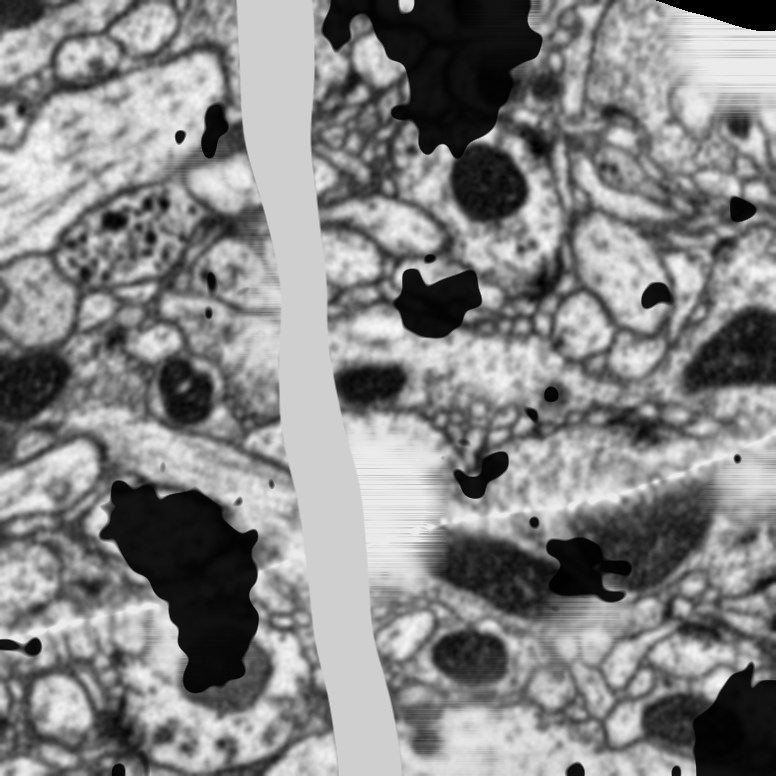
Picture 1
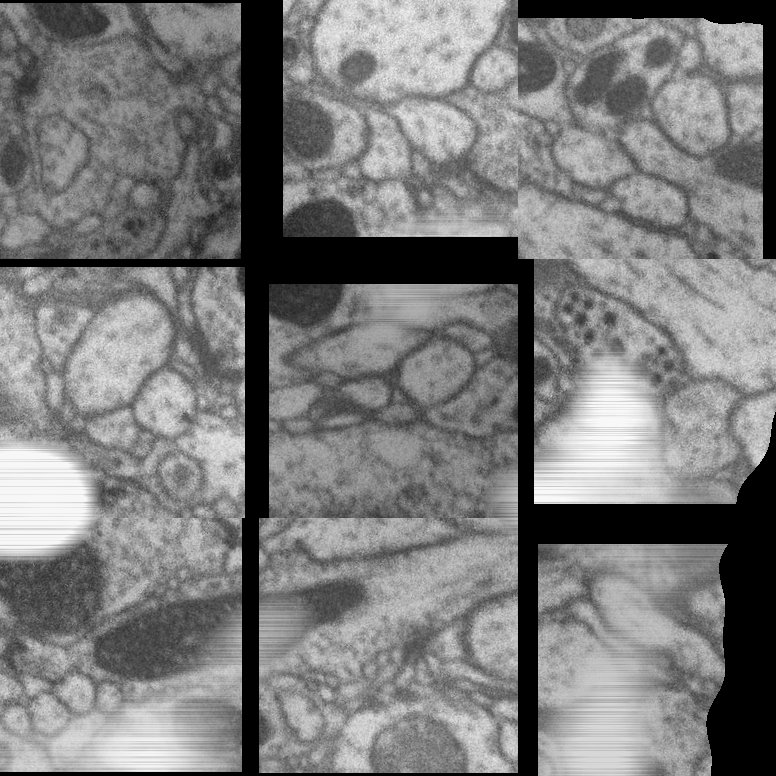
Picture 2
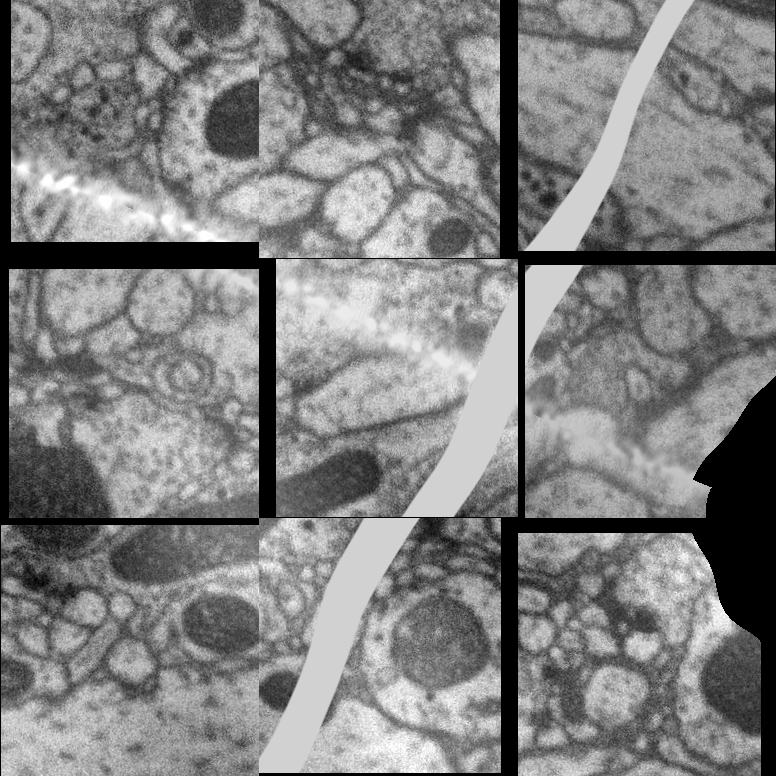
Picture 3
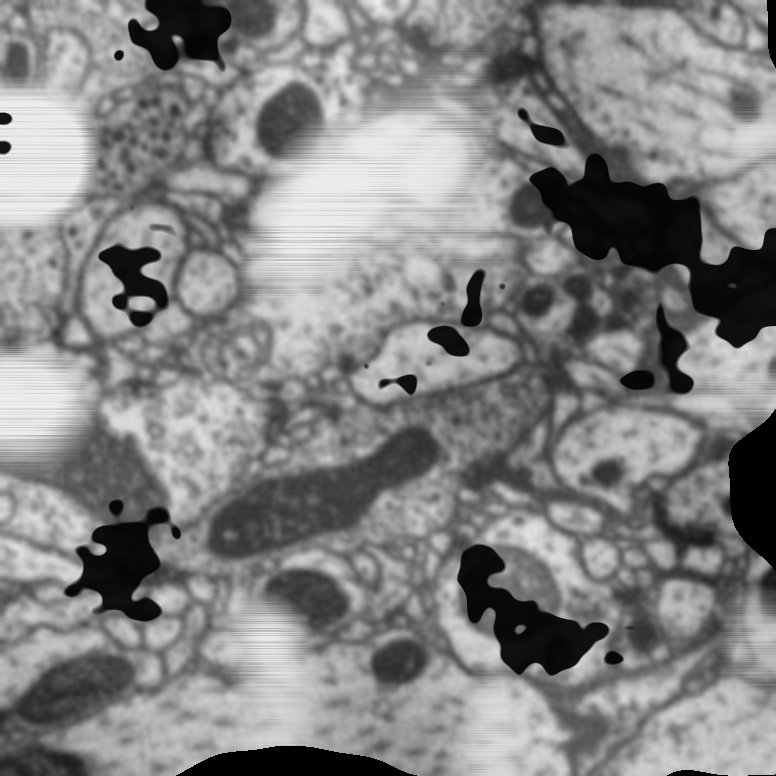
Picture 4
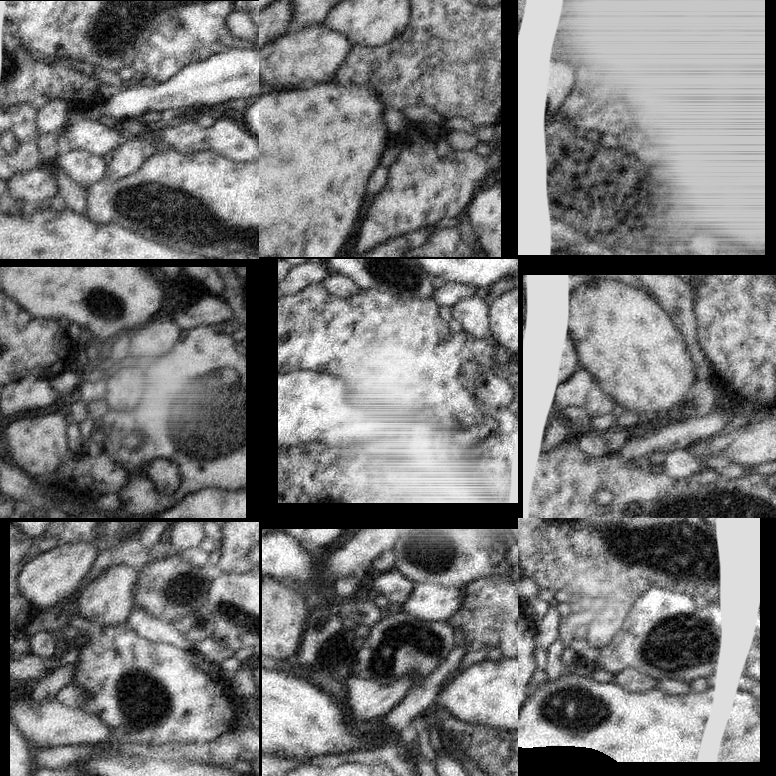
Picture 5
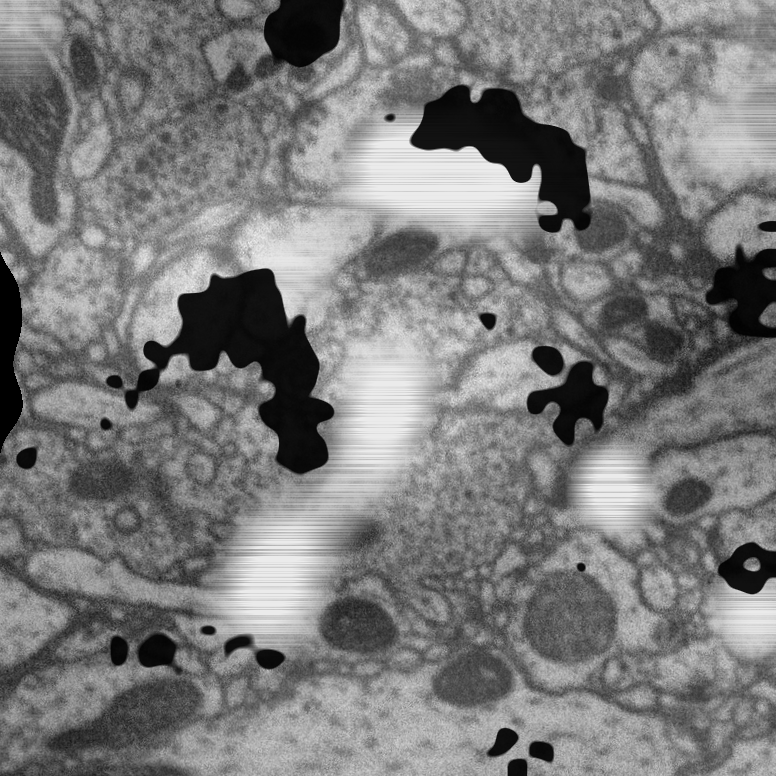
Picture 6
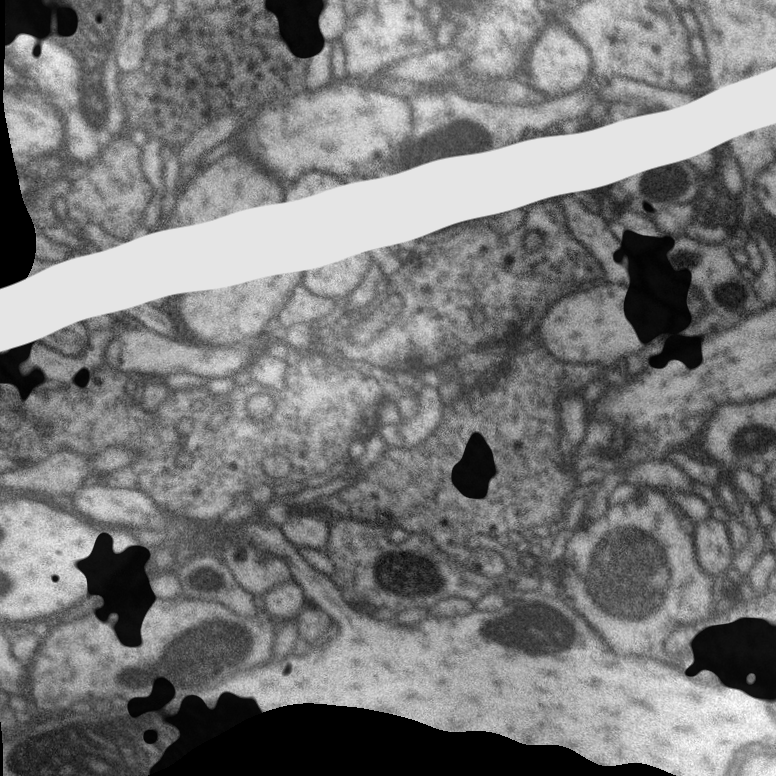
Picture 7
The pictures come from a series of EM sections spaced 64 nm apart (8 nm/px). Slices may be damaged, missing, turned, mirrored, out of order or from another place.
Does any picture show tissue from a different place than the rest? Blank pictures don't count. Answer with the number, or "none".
none

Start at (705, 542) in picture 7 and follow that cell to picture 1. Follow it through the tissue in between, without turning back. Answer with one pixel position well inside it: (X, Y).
(130, 638)

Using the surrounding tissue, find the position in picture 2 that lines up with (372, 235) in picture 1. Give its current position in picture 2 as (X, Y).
(412, 360)

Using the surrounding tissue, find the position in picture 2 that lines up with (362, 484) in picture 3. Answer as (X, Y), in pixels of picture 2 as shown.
(357, 605)

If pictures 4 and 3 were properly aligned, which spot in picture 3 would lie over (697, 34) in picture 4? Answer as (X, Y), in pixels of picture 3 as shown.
(671, 87)

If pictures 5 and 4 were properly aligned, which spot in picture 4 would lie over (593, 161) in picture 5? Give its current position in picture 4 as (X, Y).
(125, 114)

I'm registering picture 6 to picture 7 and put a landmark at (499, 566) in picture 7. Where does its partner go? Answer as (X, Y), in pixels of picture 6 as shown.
(442, 610)

